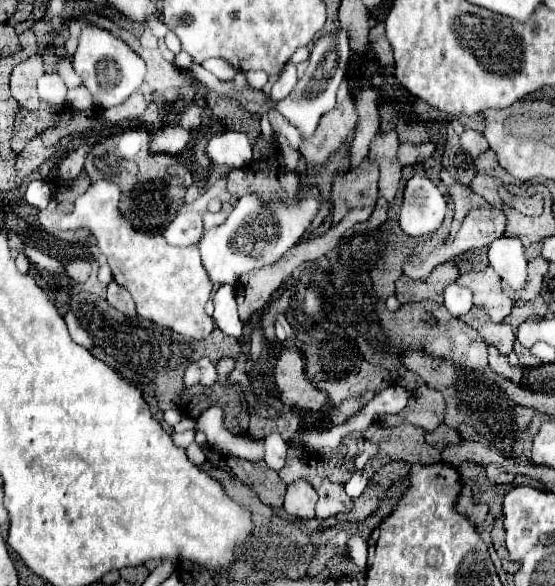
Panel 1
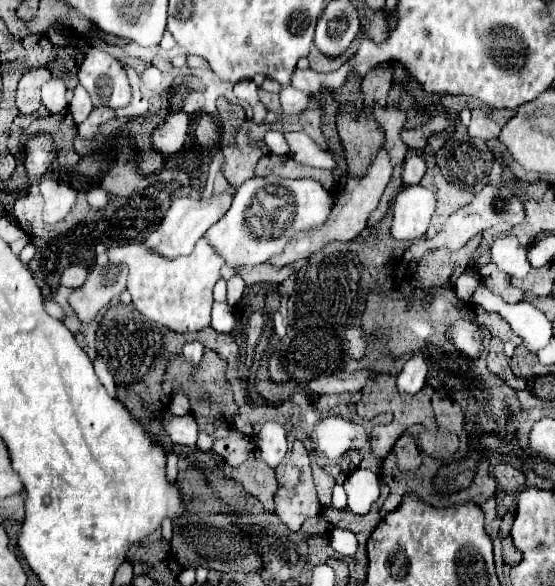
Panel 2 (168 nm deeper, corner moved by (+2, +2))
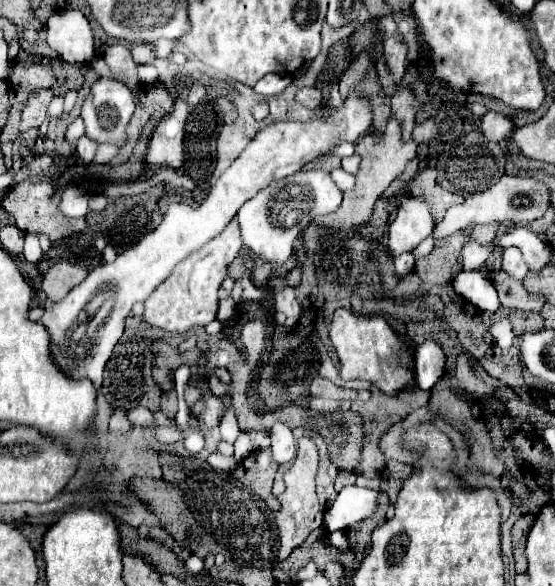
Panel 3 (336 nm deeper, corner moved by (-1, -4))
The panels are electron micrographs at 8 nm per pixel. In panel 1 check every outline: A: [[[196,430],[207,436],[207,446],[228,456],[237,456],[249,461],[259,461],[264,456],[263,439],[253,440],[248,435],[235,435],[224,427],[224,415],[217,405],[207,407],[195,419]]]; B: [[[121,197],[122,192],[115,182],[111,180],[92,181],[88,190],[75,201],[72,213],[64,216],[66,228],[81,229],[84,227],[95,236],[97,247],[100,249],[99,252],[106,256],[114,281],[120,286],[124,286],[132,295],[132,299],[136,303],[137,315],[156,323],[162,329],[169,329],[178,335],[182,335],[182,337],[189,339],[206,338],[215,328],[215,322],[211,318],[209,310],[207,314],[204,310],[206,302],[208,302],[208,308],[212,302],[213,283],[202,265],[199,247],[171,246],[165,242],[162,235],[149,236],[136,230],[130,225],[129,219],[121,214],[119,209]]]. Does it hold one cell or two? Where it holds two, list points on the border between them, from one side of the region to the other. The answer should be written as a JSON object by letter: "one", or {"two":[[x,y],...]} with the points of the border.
{"A":"one","B":"one"}

